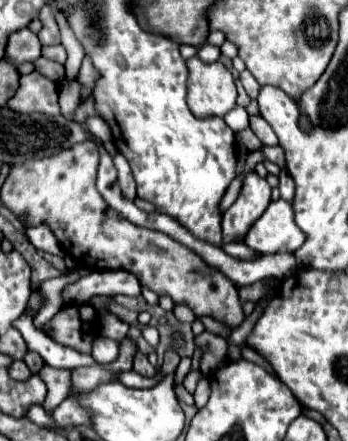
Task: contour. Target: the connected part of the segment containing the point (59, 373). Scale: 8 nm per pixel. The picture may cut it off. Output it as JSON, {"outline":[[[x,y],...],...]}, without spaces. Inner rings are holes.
{"outline":[[[44,364],[42,370],[38,372],[38,376],[48,386],[48,396],[46,396],[44,408],[52,410],[66,398],[68,390],[70,390],[70,370],[66,370],[66,368],[52,368],[52,366]]]}

